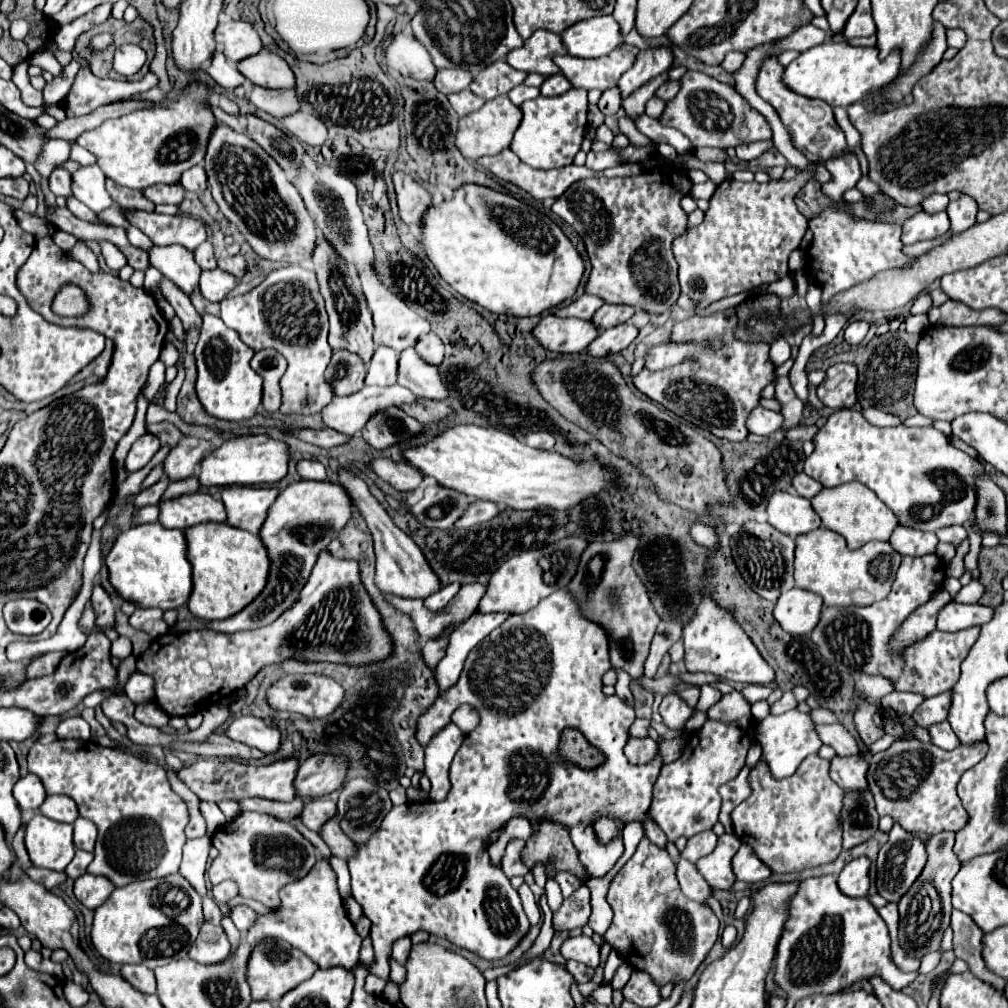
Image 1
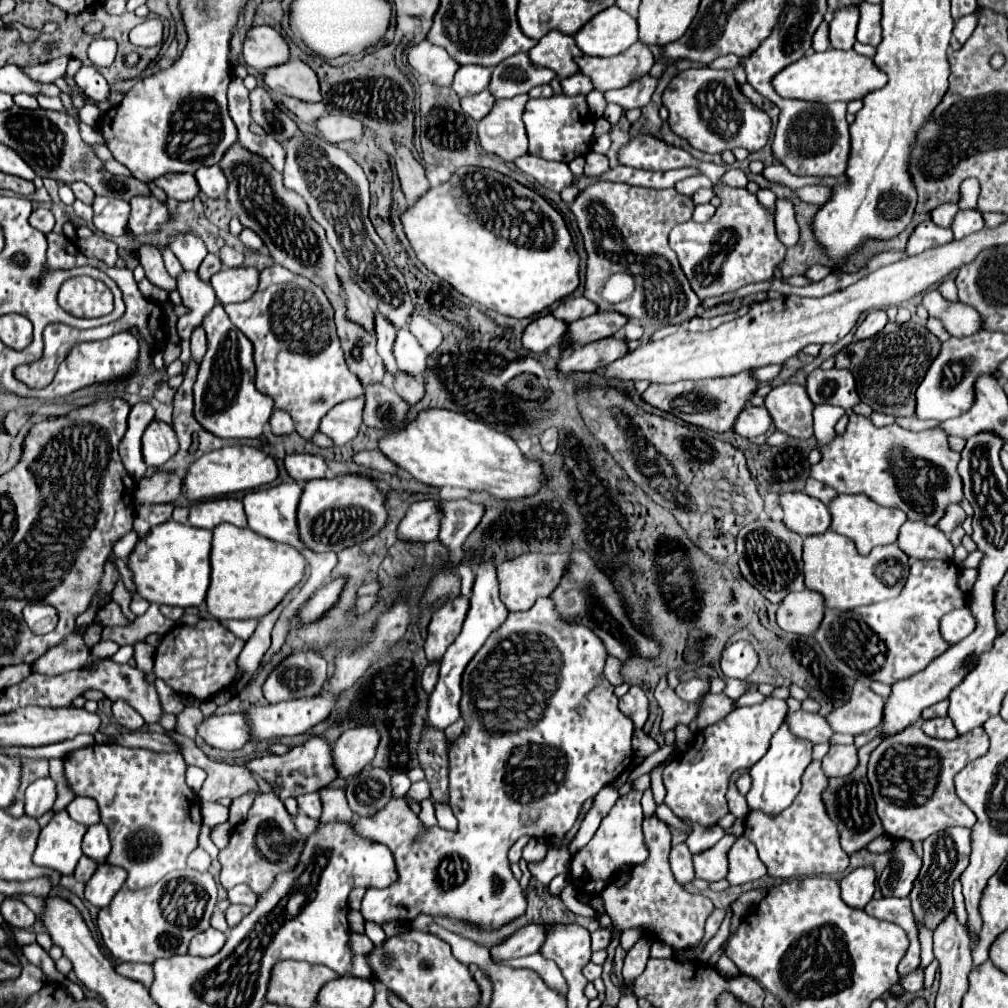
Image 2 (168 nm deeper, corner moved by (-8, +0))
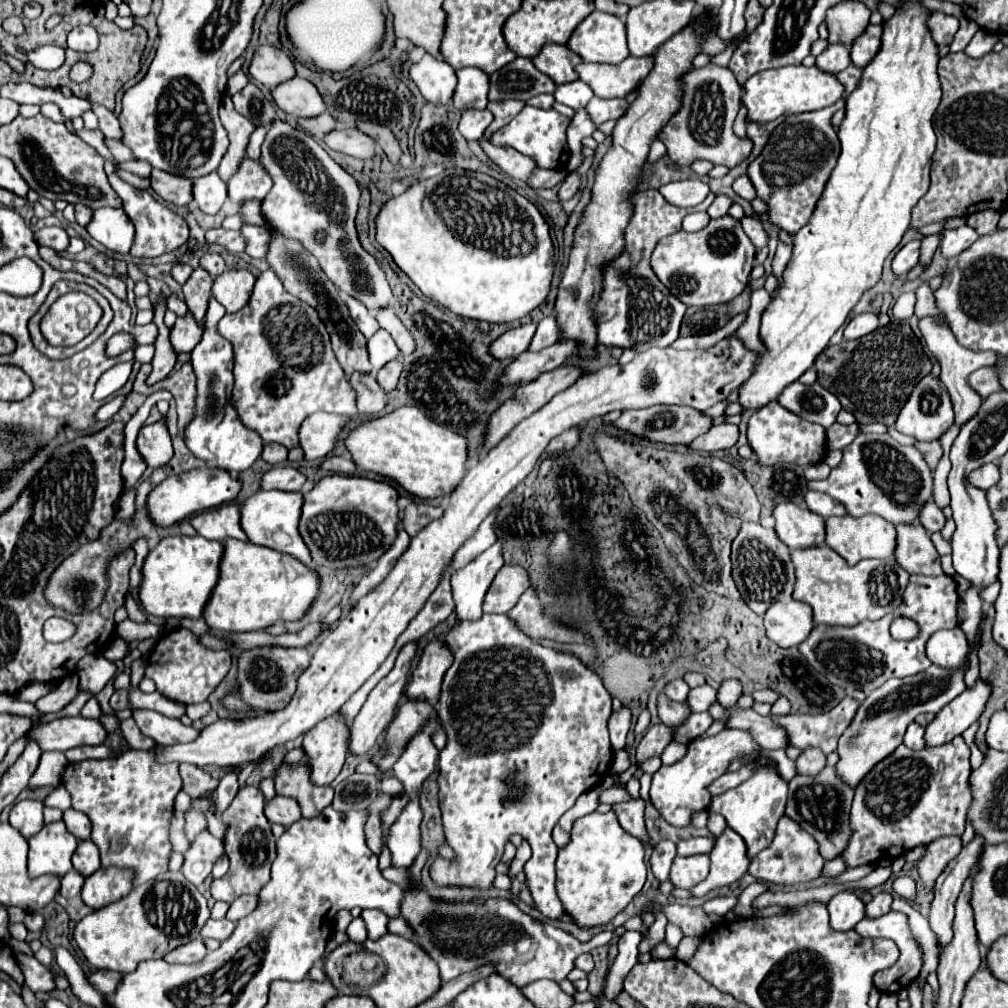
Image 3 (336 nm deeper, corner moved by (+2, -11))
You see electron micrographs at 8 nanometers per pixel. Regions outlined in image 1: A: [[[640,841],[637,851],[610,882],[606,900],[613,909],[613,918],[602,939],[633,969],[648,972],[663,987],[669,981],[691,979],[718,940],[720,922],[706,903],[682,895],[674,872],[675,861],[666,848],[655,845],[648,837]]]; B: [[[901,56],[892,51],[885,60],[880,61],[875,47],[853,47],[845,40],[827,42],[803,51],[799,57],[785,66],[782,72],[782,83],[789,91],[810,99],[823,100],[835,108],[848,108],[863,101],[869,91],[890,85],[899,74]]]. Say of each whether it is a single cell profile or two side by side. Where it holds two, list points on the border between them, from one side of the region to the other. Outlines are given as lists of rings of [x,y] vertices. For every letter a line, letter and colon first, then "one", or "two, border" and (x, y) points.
A: one
B: one

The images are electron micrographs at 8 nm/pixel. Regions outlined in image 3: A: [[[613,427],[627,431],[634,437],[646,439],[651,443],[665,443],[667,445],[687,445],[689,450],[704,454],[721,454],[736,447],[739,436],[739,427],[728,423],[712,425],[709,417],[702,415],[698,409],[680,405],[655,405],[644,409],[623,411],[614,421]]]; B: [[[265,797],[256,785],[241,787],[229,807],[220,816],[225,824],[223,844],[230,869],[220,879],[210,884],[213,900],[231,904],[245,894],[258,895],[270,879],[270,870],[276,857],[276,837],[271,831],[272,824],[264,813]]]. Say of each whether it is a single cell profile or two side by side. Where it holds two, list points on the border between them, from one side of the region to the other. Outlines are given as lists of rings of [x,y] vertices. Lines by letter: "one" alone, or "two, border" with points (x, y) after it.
A: two, border (712, 425), (705, 432), (686, 444)
B: one

